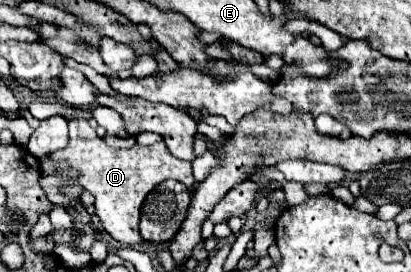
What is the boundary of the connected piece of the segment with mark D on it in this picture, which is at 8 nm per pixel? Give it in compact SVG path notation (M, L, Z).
M88 121L70 123L68 147L62 151L54 151L52 155L44 155L38 161L40 161L40 171L44 175L56 175L58 163L66 163L66 167L72 167L78 173L78 183L94 195L96 215L102 221L104 229L112 235L112 239L126 245L142 243L142 237L138 231L140 207L144 197L158 183L166 179L176 179L184 183L188 189L196 185L196 179L192 175L192 163L176 159L168 151L168 147L164 147L164 141L158 141L150 147L134 145L132 149L110 149L88 125Z

